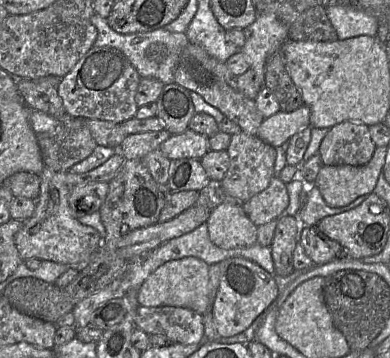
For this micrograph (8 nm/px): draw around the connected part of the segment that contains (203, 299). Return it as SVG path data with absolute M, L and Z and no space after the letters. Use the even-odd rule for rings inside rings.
M196 257L166 262L149 275L139 287L137 293L139 305L182 307L203 315L209 305L209 267L207 263Z

